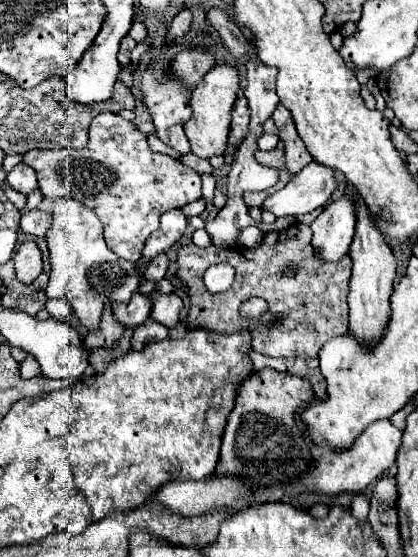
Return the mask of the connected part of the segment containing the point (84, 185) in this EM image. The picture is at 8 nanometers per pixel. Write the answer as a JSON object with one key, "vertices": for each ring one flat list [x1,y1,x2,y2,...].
{"vertices":[[99,113,89,127,89,143,83,149,57,149,57,151,39,151,31,149,25,153,23,163,35,169,39,187,45,197,75,197,85,205,91,205,99,215,105,229,107,247,127,261,137,261,147,237,159,229,159,217,173,207,183,207,189,201,201,197,201,177,185,167,179,159,153,153,147,145,145,133,137,131,131,121,115,113]]}

